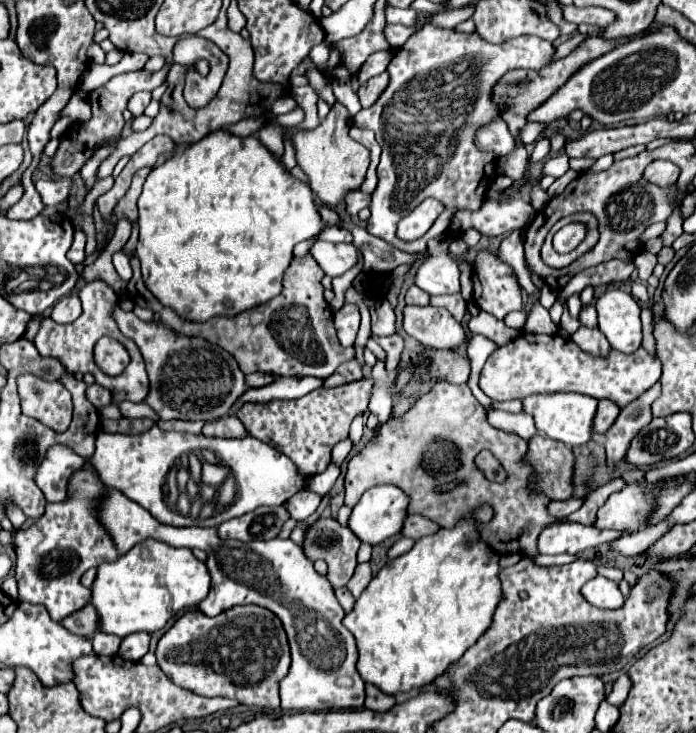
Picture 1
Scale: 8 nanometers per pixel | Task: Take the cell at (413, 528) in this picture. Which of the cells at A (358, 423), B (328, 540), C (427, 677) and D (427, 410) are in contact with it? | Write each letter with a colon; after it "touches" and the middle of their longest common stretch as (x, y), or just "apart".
A: apart
B: apart
C: touches (427, 535)
D: touches (426, 518)

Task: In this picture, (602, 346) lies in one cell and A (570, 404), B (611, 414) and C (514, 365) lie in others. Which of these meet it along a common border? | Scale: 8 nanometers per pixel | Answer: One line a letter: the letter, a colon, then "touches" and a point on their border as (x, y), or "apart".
A: apart
B: apart
C: touches (588, 352)

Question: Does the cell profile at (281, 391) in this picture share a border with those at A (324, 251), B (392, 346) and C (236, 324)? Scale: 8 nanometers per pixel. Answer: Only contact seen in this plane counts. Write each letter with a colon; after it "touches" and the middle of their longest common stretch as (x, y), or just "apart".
A: apart
B: apart
C: touches (302, 376)

